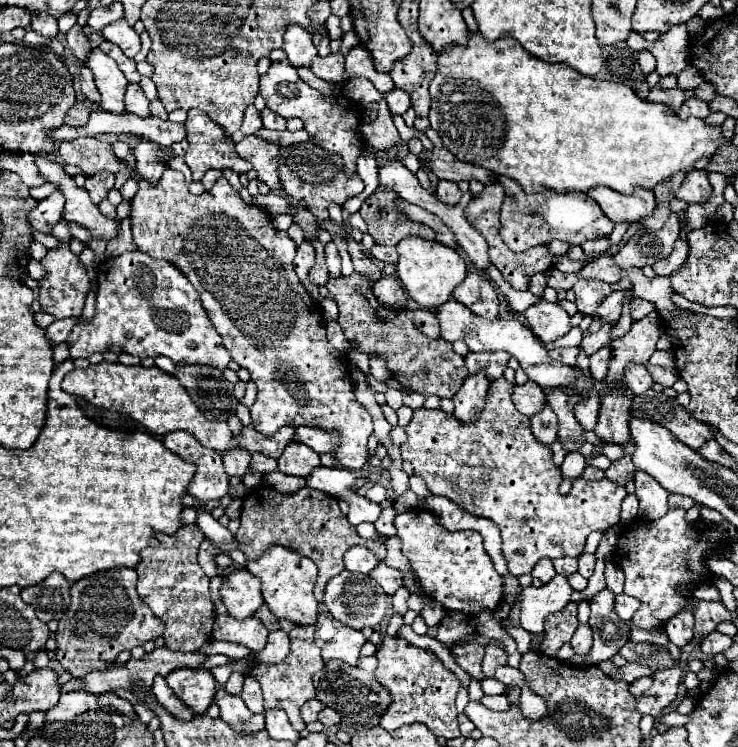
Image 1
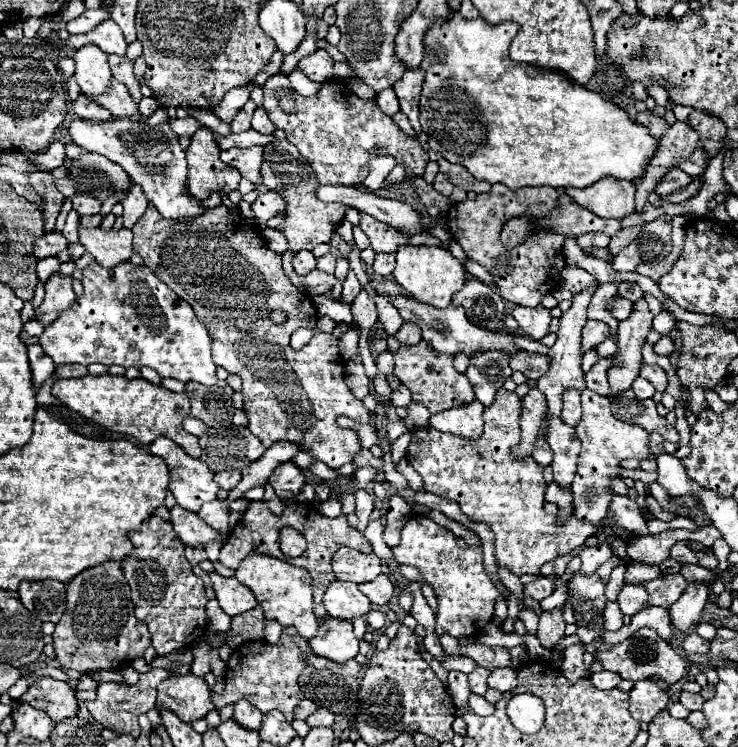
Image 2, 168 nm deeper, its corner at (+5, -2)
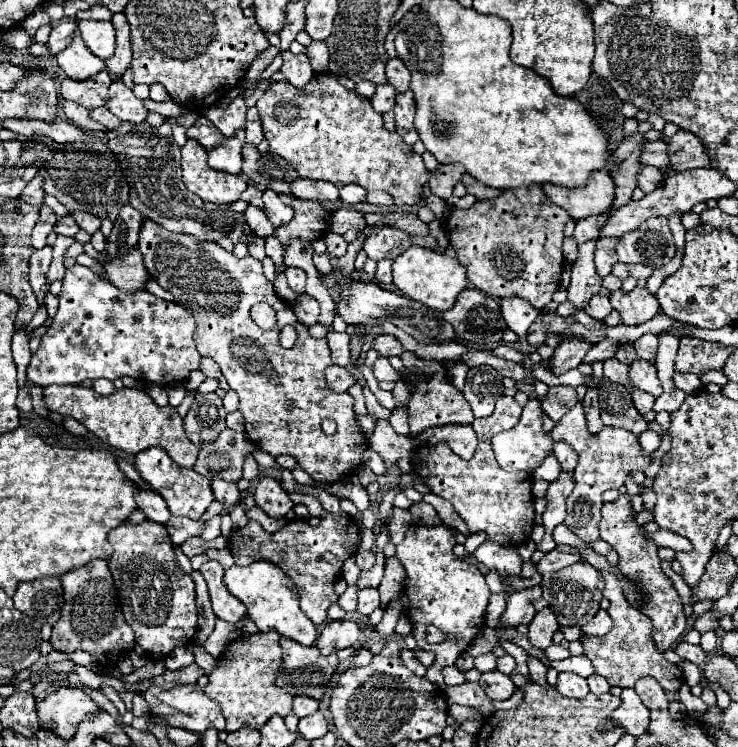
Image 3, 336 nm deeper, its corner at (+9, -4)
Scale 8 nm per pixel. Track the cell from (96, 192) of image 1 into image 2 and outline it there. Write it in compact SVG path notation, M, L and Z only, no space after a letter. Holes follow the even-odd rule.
M74 195L72 207L78 215L96 215L100 211L100 201L92 199L90 195Z

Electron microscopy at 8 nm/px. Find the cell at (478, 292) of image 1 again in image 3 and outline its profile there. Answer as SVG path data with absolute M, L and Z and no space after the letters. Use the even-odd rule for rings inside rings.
M468 287L458 295L454 307L444 313L444 319L454 325L462 341L480 347L500 343L502 331L506 329L498 301L474 287Z

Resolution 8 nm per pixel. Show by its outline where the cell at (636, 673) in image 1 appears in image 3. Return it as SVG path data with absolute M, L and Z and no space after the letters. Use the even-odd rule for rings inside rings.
M590 675L588 677L588 685L590 685L590 691L596 693L596 695L610 691L610 683L604 677L600 677L600 675Z

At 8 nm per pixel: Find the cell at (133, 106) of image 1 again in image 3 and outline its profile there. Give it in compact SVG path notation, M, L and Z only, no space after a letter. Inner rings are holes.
M106 71L90 77L88 81L72 81L64 79L60 93L64 99L70 99L86 109L96 109L106 103L106 93L110 85L110 75Z

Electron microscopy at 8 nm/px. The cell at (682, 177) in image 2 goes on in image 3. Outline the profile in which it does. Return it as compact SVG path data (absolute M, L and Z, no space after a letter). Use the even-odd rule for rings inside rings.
M642 167L642 171L638 173L638 187L644 193L652 193L656 191L664 181L664 175L658 167Z

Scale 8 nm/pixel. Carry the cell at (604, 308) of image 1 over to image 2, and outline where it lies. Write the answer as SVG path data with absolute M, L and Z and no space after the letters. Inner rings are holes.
M588 321L584 325L584 331L582 331L582 353L592 351L596 345L606 341L608 335L610 335L610 331L608 331L606 323L602 323L602 321Z

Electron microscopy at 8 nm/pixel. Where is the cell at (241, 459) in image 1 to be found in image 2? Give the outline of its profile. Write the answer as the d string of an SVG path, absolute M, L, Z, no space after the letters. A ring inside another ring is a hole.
M222 471L222 473L216 473L216 483L226 489L226 491L232 491L240 481L240 473L238 471Z

